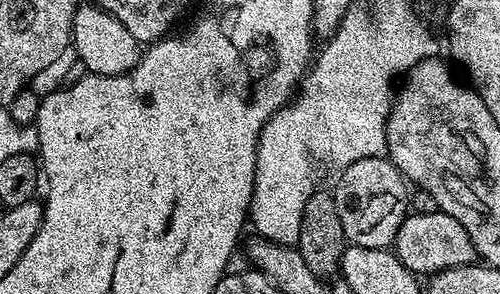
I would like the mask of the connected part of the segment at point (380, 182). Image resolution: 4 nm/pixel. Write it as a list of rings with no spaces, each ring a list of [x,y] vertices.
[[[383,155],[347,165],[337,177],[338,186],[333,186],[332,192],[347,242],[390,249],[400,231],[400,223],[408,216],[408,182],[402,172],[390,162],[389,156]]]

